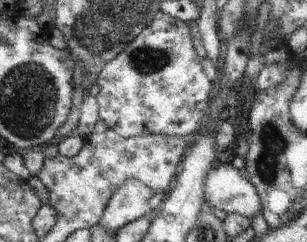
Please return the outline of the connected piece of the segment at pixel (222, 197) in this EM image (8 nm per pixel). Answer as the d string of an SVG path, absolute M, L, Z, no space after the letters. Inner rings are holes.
M230 164L212 169L205 180L205 205L222 215L241 214L249 220L262 214L261 196L255 185Z

